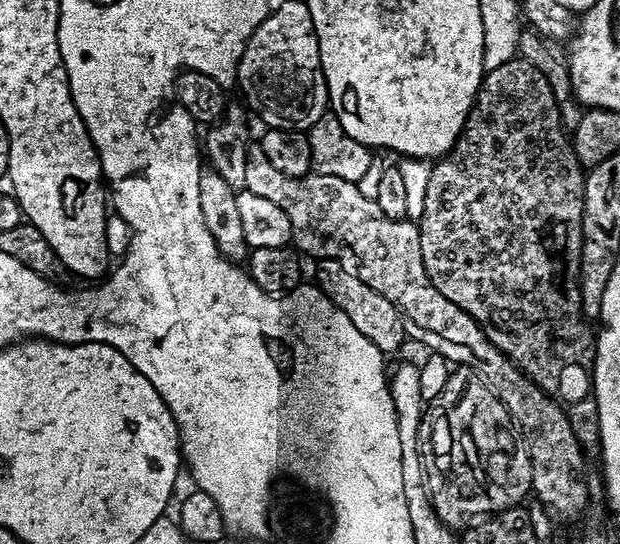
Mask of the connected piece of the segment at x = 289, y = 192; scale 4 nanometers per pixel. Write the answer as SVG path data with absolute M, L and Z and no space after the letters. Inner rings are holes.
M253 143L250 144L249 152L245 154L245 189L248 192L254 193L255 195L263 195L263 199L271 199L271 203L275 203L281 210L287 215L287 219L291 223L291 231L293 232L291 241L294 246L302 254L306 253L307 256L313 257L312 259L328 259L331 261L339 261L342 265L345 265L348 269L352 269L353 273L359 279L363 279L363 283L367 283L367 287L371 287L375 291L379 291L385 296L389 301L392 299L393 295L403 295L403 309L407 307L413 315L421 315L425 309L425 303L427 301L435 301L435 286L431 283L431 279L427 275L427 271L423 267L423 259L421 258L421 252L419 251L419 228L412 220L404 219L397 220L395 218L388 218L387 215L380 210L376 201L367 199L359 191L356 181L348 181L347 179L335 179L335 175L323 175L322 173L308 172L304 177L285 177L279 171L275 171L271 167L271 163L267 163L267 155L263 155L260 144Z

